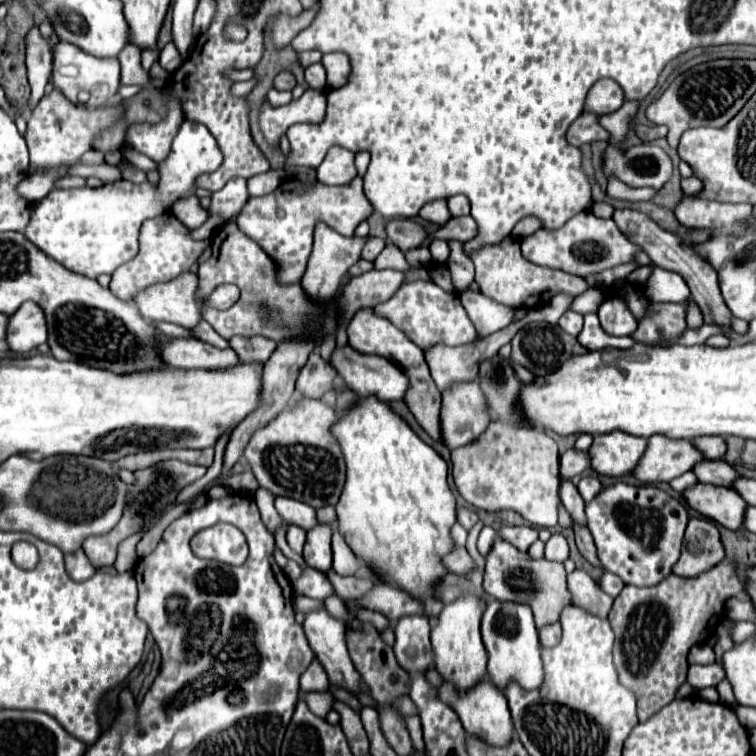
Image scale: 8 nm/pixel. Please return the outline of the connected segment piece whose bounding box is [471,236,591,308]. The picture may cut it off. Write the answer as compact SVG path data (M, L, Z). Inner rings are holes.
M507 236L499 244L473 250L471 260L475 264L475 282L479 284L479 290L483 294L487 294L491 300L511 306L511 308L539 308L539 306L545 306L557 294L567 294L567 296L575 298L591 288L587 284L587 280L581 276L543 268L543 266L537 266L537 264L525 260L521 254L521 248L519 248L519 240L515 240L513 236ZM531 296L537 302L525 302Z

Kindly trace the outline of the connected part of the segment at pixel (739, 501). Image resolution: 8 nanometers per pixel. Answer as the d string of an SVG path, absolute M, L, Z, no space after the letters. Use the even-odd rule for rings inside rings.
M697 484L683 492L689 506L703 516L723 524L729 530L739 530L747 512L747 502L739 492L731 488L717 488L707 484Z

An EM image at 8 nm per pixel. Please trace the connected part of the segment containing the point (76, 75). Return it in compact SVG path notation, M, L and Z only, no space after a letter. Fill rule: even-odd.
M59 42L53 52L53 74L51 74L51 84L59 86L63 94L71 102L79 102L85 106L105 106L109 98L115 98L119 86L121 86L121 74L119 74L119 60L117 58L95 58L83 50L79 50L73 44ZM87 92L87 98L81 98L79 94ZM87 100L87 102L83 102Z

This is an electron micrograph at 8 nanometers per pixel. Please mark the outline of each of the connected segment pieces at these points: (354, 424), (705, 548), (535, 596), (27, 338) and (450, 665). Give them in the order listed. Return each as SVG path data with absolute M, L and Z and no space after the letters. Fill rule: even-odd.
M373 396L359 398L351 404L331 426L331 434L339 442L347 464L345 488L337 502L339 532L361 560L371 558L375 570L387 574L387 582L395 582L399 588L415 594L415 598L427 600L431 596L431 582L447 574L441 556L453 550L449 530L457 518L455 498L447 484L447 462L427 446L397 412L393 412L389 402L381 402Z
M691 518L685 530L681 558L675 564L675 574L701 574L725 558L725 548L717 526L707 518Z
M501 536L495 538L493 548L485 556L483 590L491 598L497 598L497 600L511 600L511 602L529 604L537 626L545 626L547 622L557 622L563 606L571 604L571 594L565 584L563 564L547 562L547 560L531 560L529 554L519 552L513 544L505 542Z
M25 302L15 314L9 316L5 342L11 352L29 352L47 342L45 316L35 302Z
M463 592L457 600L447 604L439 618L435 628L431 630L431 644L435 652L435 668L445 678L445 682L455 682L459 688L475 686L479 678L485 674L487 666L487 652L481 642L481 616L485 610L485 602L481 594L475 592Z

